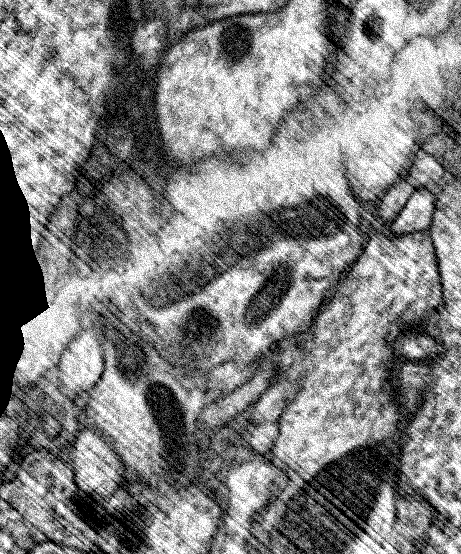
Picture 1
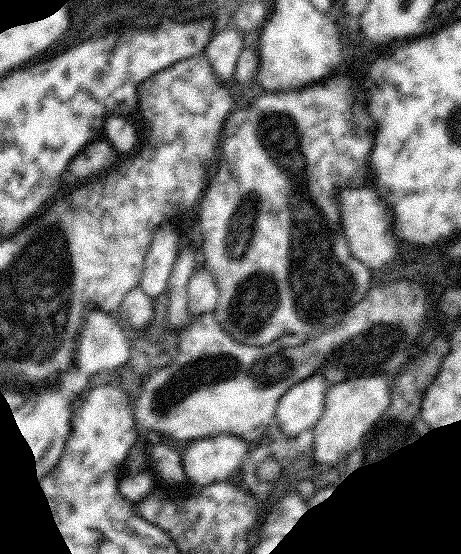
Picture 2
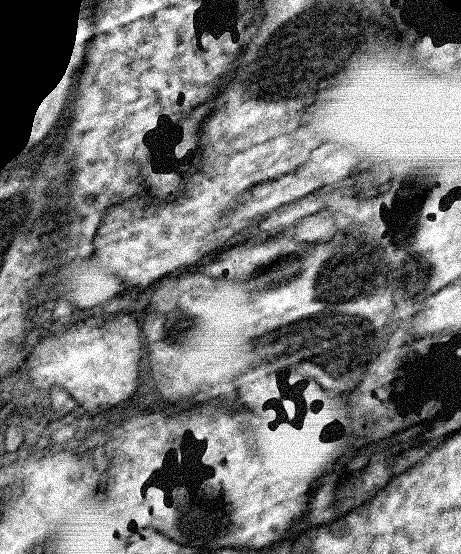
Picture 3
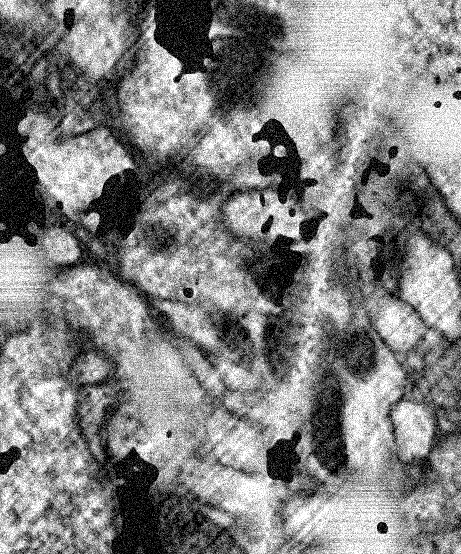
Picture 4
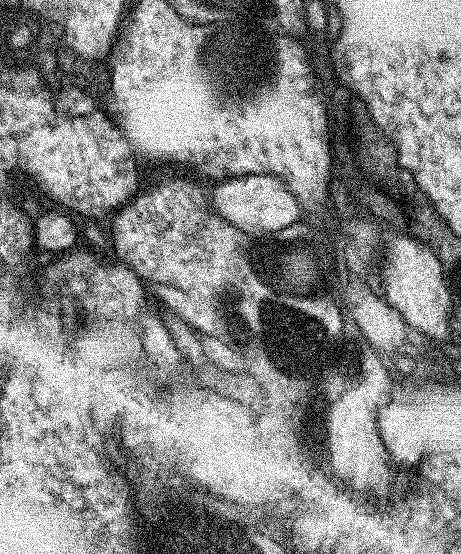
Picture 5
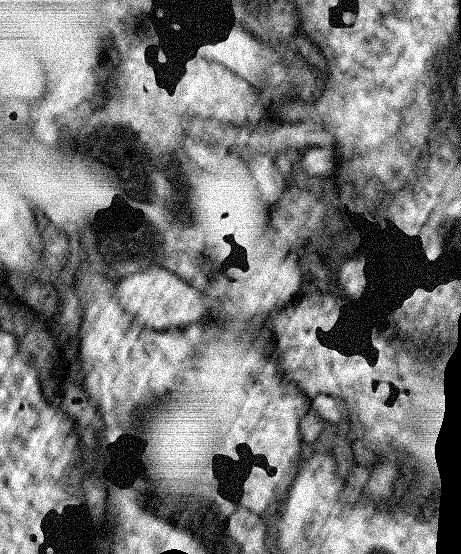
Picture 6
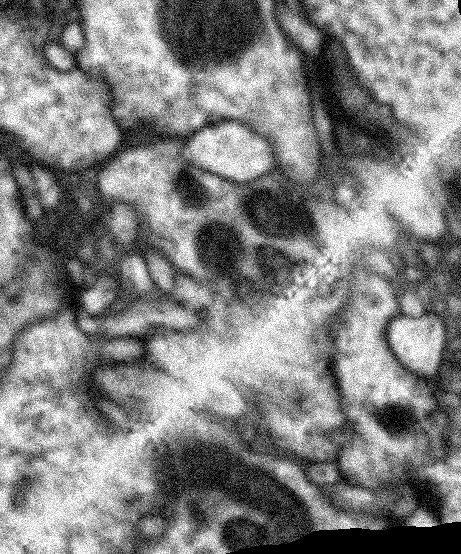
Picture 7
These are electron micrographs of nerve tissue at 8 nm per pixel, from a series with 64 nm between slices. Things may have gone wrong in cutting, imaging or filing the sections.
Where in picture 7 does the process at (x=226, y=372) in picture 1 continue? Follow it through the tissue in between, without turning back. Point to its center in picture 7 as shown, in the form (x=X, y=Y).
(x=187, y=293)

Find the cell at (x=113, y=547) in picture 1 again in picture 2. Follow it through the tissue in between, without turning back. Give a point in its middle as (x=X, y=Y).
(x=133, y=489)

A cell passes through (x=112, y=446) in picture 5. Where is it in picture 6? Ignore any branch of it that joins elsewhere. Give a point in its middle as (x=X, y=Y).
(x=307, y=48)

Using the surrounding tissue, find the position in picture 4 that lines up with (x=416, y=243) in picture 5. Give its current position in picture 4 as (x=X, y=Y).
(x=427, y=237)

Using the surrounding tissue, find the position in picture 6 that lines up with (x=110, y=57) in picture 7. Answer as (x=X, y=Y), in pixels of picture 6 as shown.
(x=274, y=403)

